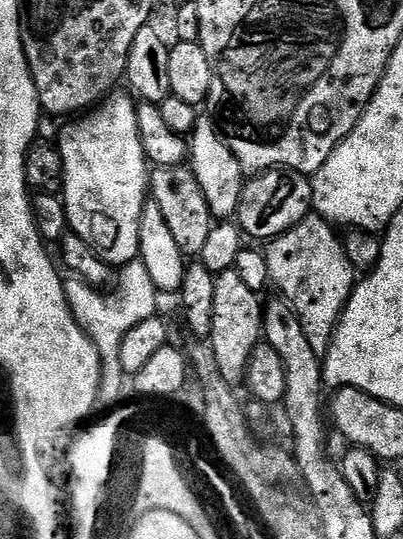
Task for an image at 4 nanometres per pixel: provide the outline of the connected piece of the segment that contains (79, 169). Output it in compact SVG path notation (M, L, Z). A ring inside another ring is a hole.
M111 94L81 117L67 122L70 124L63 131L61 128L57 132L56 142L64 157L64 181L60 198L65 204L69 230L79 235L103 263L121 269L138 259L140 217L148 201L148 164L144 145L140 145L135 100L129 94L118 94Z

